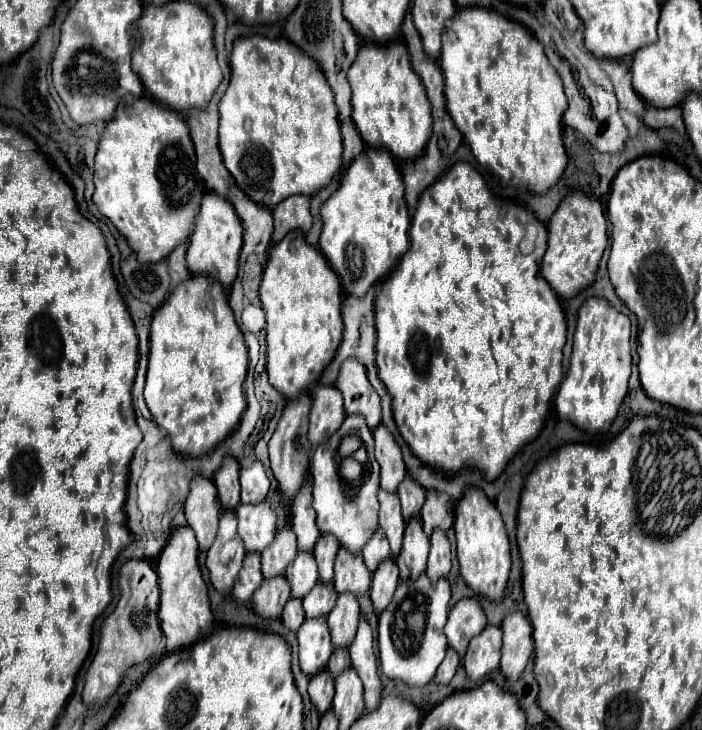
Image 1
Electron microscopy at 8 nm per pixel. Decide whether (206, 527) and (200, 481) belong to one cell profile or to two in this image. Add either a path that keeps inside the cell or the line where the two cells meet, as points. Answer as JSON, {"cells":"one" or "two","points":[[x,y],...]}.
{"cells":"one","points":[[207,504]]}

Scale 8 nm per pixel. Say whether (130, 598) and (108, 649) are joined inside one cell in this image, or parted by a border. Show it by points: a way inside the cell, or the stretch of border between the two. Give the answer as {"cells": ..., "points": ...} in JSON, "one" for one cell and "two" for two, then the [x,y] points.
{"cells":"one","points":[[112,621]]}

